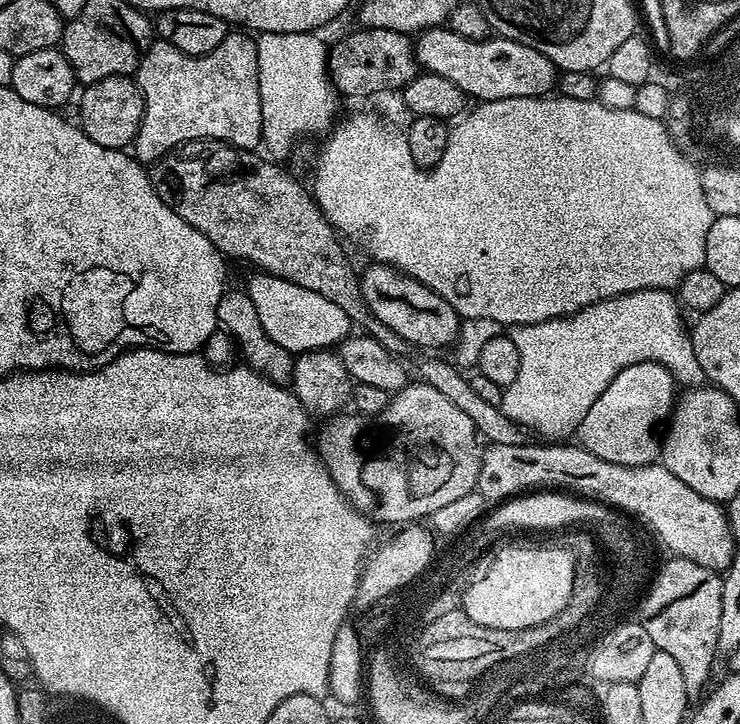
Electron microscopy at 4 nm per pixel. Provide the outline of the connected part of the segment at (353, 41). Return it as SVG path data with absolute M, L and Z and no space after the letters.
M361 27L345 40L331 45L328 53L328 76L341 97L372 96L383 88L403 90L418 73L413 41L403 32L385 28Z

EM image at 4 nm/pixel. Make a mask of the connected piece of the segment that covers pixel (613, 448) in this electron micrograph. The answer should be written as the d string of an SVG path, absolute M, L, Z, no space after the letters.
M638 362L634 366L626 366L614 378L614 382L610 382L610 386L598 394L594 406L590 406L586 418L582 418L576 427L578 443L590 454L618 466L657 463L662 452L658 433L671 417L677 399L678 385L666 366L658 362Z

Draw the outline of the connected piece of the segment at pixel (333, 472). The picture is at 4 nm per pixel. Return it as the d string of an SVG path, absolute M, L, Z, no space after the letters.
M409 382L395 393L389 399L388 404L375 417L369 418L364 414L355 414L356 416L346 416L347 414L337 415L329 419L328 424L320 432L320 444L318 443L318 455L324 462L325 468L328 469L330 478L338 486L341 494L348 499L348 503L360 513L361 516L367 516L369 520L380 524L396 524L395 526L408 526L413 522L420 522L423 518L431 518L442 506L450 506L450 502L458 502L458 498L466 498L466 494L477 491L476 483L480 473L480 458L482 455L482 440L476 431L474 422L470 422L470 414L458 410L450 398L445 398L434 386L423 382Z

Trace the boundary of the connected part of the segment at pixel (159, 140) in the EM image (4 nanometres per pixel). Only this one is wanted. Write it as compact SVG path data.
M229 31L228 36L205 56L182 54L182 50L170 46L170 42L153 39L152 45L144 51L142 62L136 67L134 79L144 99L144 117L134 141L134 156L141 164L151 166L171 149L191 140L223 140L235 148L249 150L261 147L264 127L258 94L258 50L255 39L247 31Z

